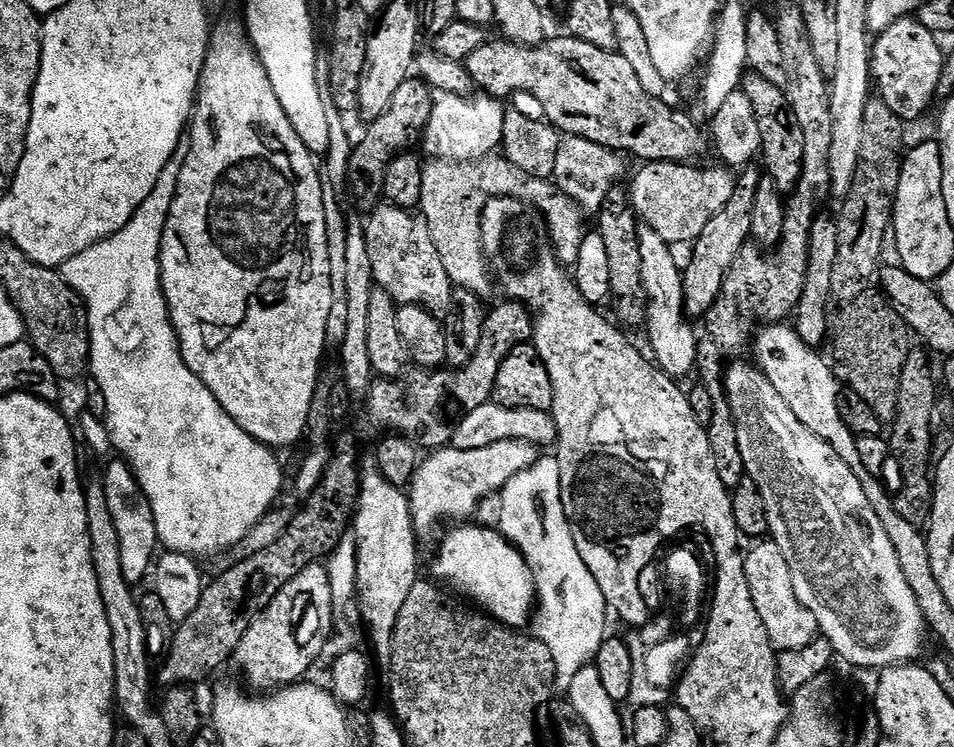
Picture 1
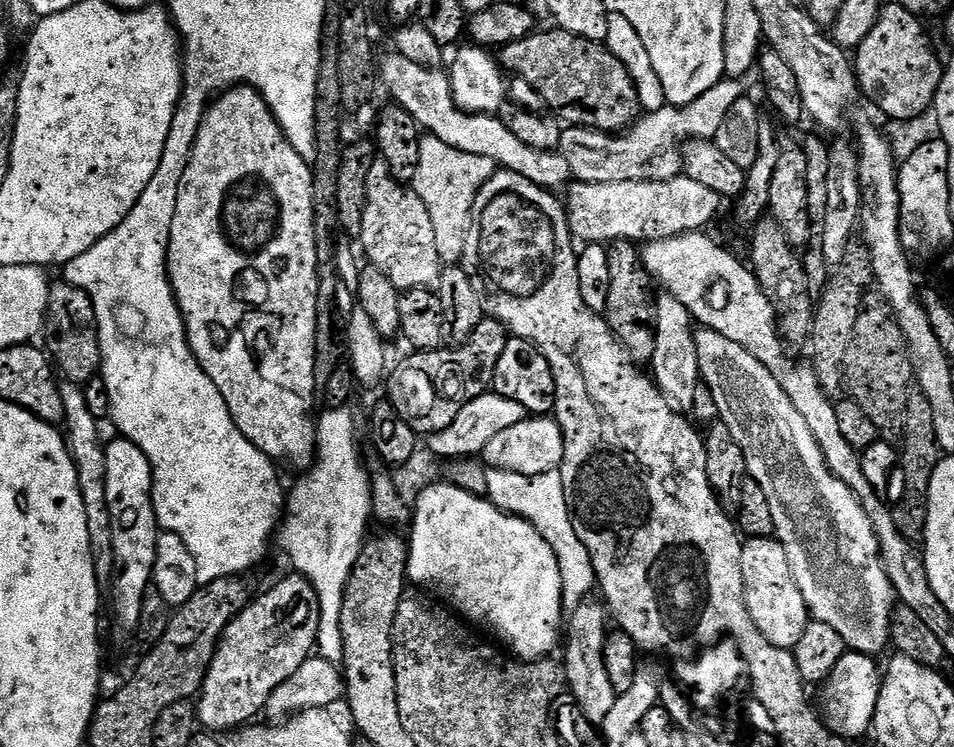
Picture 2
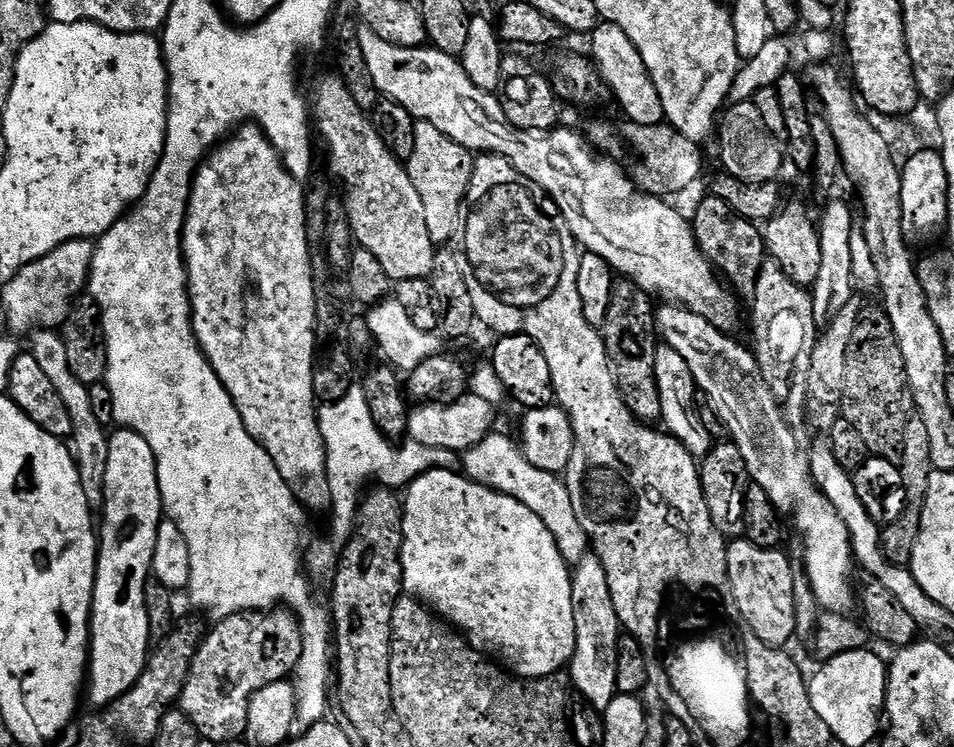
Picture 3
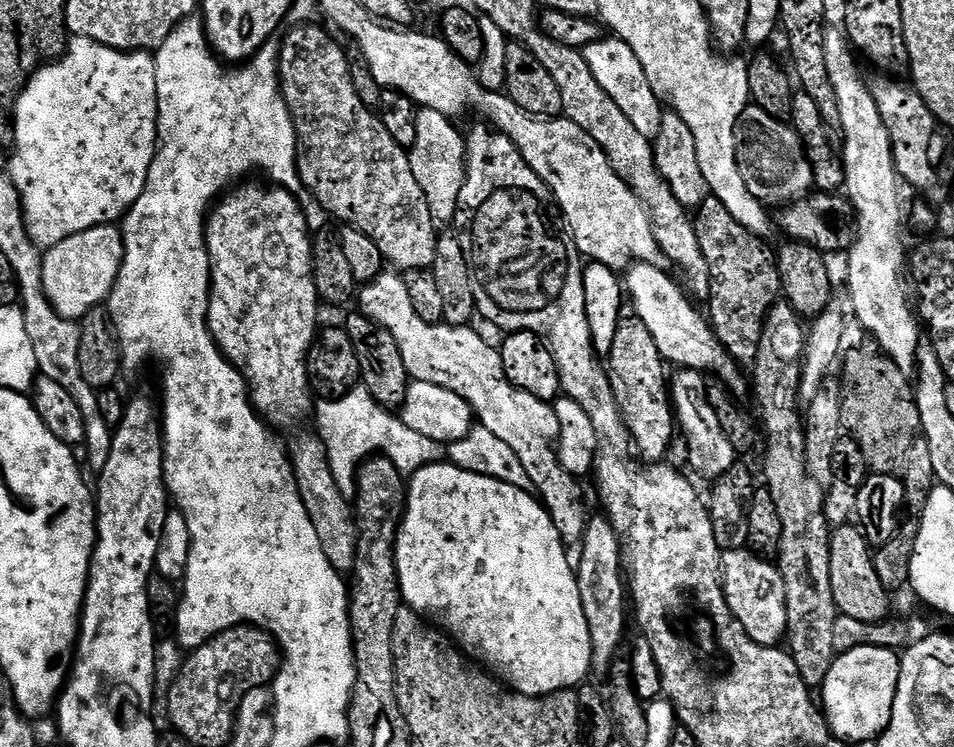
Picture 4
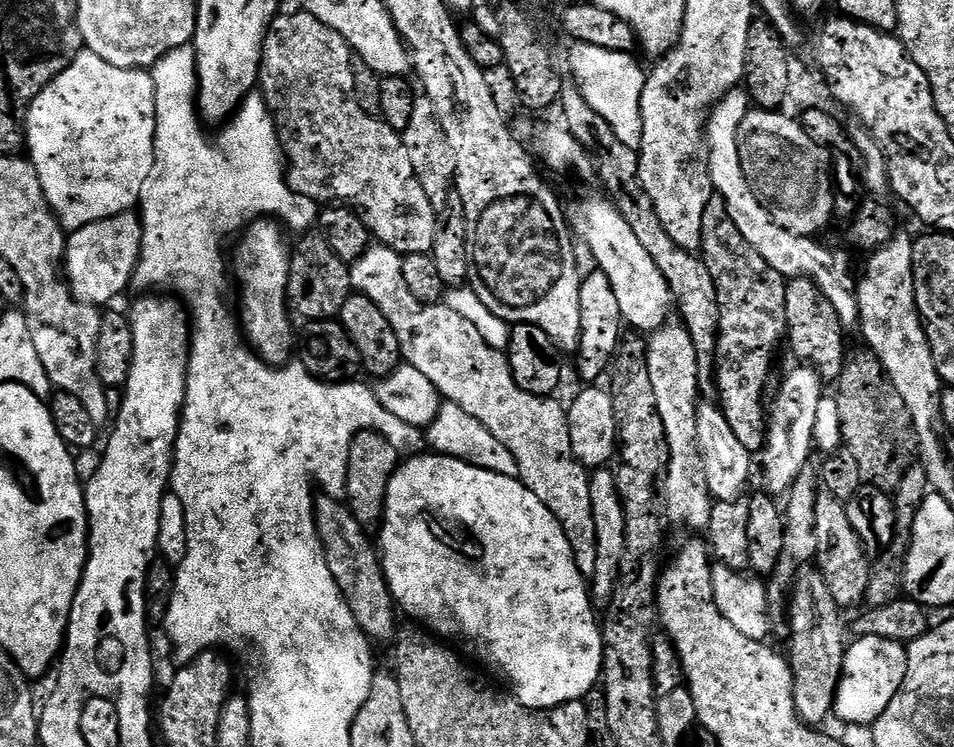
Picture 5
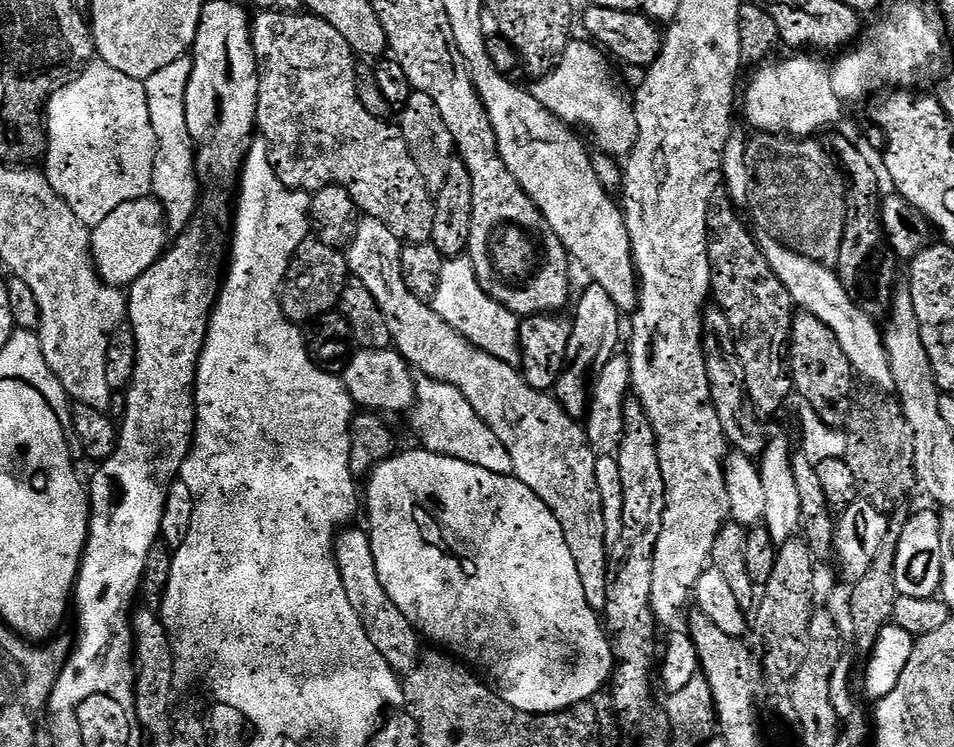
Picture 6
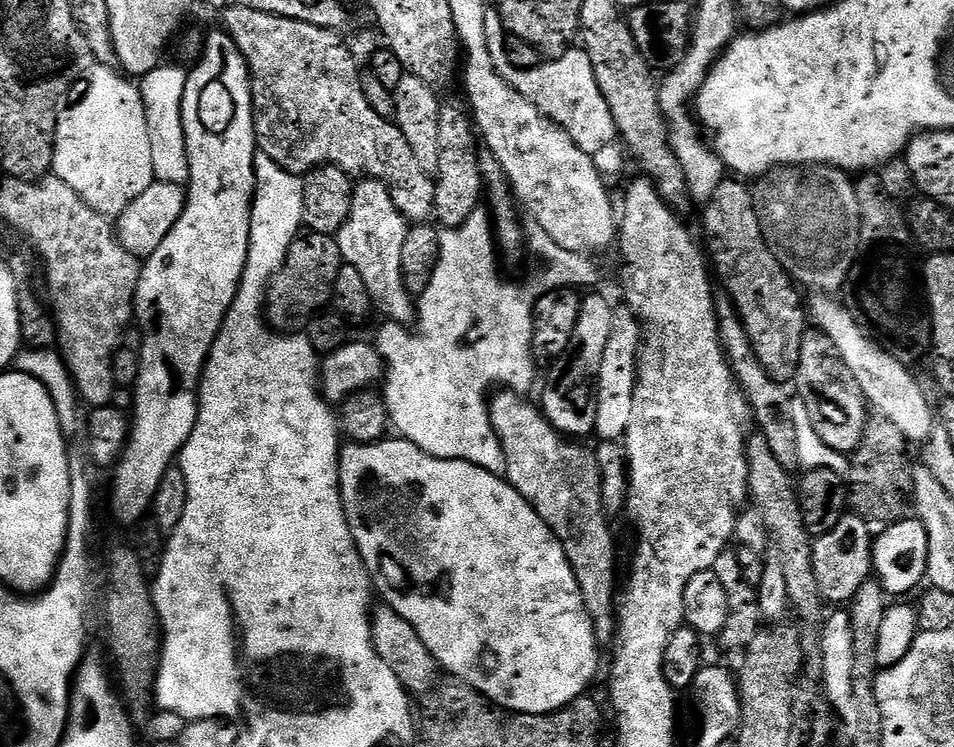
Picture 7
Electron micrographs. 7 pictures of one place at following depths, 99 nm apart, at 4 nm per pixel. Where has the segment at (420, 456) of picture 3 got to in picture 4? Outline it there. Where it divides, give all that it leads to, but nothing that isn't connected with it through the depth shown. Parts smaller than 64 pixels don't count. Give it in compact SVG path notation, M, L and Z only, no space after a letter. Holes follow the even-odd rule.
M356 385L351 391L341 397L328 398L317 403L314 408L315 427L318 435L327 450L328 461L334 472L335 484L344 497L355 497L356 470L364 459L373 454L381 454L391 458L394 466L401 475L411 476L418 469L425 468L428 464L437 464L443 461L444 452L448 452L447 459L457 464L462 470L489 476L495 480L506 482L510 486L528 490L532 488L530 478L518 462L518 454L506 446L499 438L494 438L490 430L474 426L461 440L453 440L445 447L438 441L428 438L424 434L415 433L410 426L406 426L401 417L391 414L381 407L364 385ZM396 416L396 417L394 417ZM320 427L320 428L319 428Z

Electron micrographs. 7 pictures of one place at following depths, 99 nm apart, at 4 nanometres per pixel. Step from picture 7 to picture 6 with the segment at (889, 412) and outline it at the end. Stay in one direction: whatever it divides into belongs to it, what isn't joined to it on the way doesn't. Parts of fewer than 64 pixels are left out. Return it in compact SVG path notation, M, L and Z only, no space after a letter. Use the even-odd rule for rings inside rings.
M765 235L759 241L764 252L766 262L770 262L770 270L778 274L782 286L790 294L793 305L797 309L814 314L838 338L846 358L850 362L853 373L864 380L869 380L869 385L880 390L888 390L893 387L891 374L891 359L884 347L884 338L881 325L871 316L867 316L855 302L846 294L846 286L842 286L839 275L829 265L820 264L817 260L806 258L798 254L792 248L787 248L774 236Z

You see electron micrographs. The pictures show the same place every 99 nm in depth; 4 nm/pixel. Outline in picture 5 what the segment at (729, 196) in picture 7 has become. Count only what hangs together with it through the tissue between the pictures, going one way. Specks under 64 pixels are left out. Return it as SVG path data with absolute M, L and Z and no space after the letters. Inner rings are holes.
M713 195L710 202L706 202L706 210L702 210L702 244L701 255L707 270L714 280L718 293L720 307L720 337L716 347L716 391L718 393L718 407L720 412L730 422L730 430L746 446L746 450L753 454L760 454L767 442L769 417L766 415L766 400L764 391L768 388L768 379L772 376L772 356L779 344L785 343L788 335L786 326L786 278L774 270L762 254L742 237L738 226L734 226L734 218L726 210L726 202L721 196Z

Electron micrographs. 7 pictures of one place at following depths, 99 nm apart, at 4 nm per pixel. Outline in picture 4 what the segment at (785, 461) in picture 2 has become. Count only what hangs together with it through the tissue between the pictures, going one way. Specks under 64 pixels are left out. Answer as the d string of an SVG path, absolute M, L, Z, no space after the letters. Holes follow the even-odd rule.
M636 262L626 272L626 292L630 297L631 307L635 308L636 316L646 324L646 330L650 330L654 346L658 346L661 357L669 365L672 363L680 368L694 368L705 374L713 372L729 384L729 389L738 387L741 369L737 362L720 344L711 323L703 315L700 317L696 313L697 305L690 299L689 293L677 281L676 285L664 270L655 264Z

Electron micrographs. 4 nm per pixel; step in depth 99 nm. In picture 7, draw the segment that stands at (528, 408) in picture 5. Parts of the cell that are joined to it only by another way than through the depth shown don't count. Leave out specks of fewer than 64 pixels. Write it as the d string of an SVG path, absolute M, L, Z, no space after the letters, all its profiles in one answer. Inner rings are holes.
M364 178L353 187L350 218L346 218L342 230L335 235L343 263L362 274L375 311L381 312L385 321L405 326L413 323L418 312L402 282L402 245L406 243L409 227L409 221L394 206L388 187L380 180ZM497 391L491 397L488 413L508 463L508 483L531 502L536 513L559 538L578 578L582 602L596 631L596 642L601 646L611 645L618 632L616 544L604 511L602 478L595 455L580 445L583 443L563 436L541 409L537 405L535 408L519 392Z

